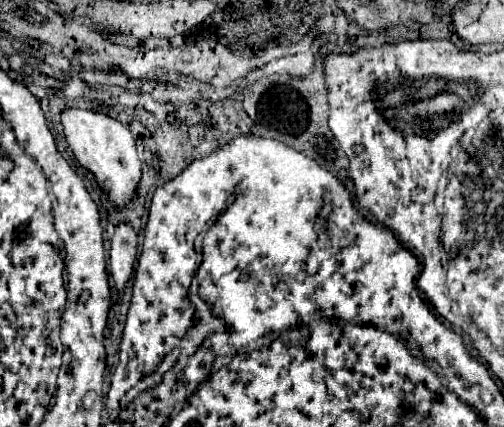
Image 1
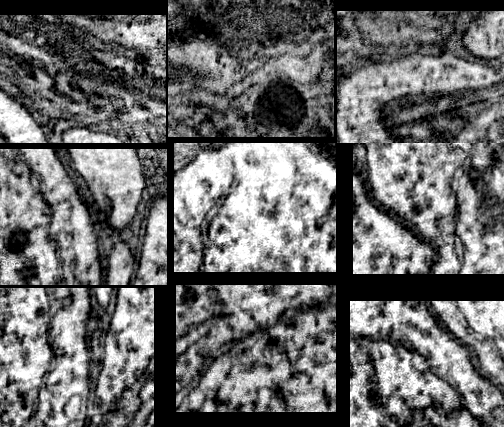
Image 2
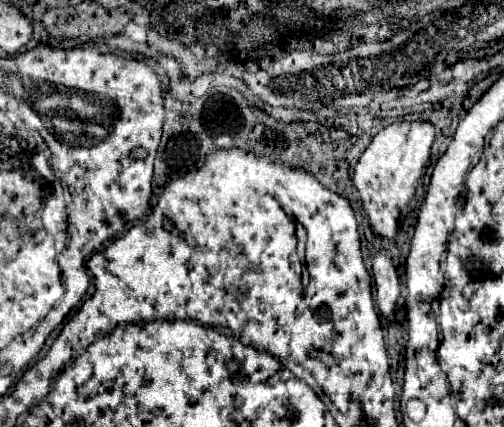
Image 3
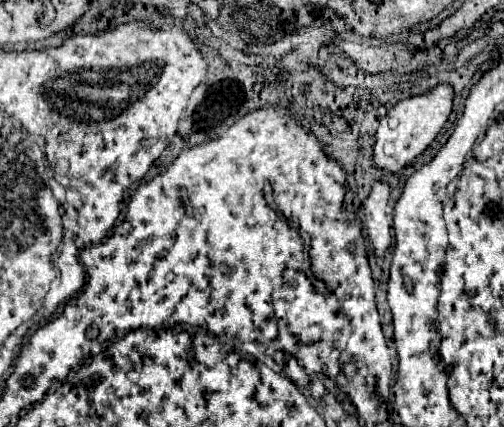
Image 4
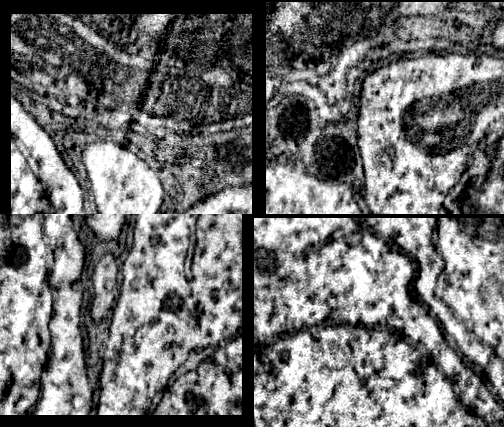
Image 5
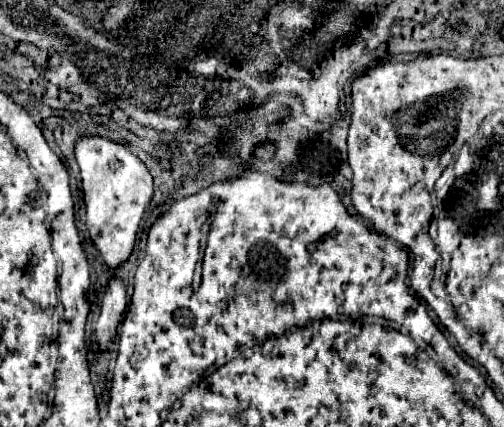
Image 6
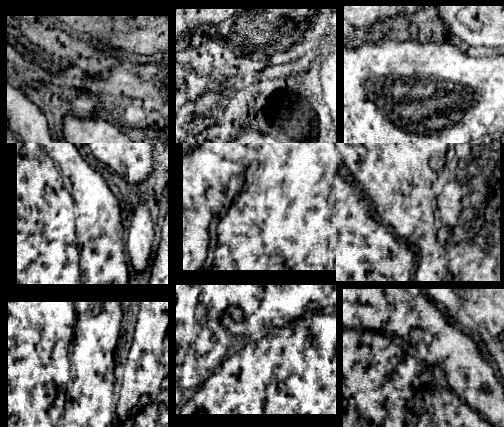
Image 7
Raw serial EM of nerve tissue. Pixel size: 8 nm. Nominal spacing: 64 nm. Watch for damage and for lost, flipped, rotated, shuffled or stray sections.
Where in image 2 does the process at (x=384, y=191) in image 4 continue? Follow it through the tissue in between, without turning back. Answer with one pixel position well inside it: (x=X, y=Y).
(x=120, y=269)

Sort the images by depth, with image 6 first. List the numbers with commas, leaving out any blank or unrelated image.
6, 5, 3, 2, 1, 7, 4

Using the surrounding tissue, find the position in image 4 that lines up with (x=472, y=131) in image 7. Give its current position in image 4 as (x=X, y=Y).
(x=39, y=125)

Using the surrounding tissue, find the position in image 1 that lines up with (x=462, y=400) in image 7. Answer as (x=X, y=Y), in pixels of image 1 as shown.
(x=456, y=396)

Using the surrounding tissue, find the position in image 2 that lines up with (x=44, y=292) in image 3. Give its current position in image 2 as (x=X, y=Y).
(x=472, y=307)

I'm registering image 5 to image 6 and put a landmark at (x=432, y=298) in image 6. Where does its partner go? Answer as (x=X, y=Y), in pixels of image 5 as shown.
(x=434, y=302)

